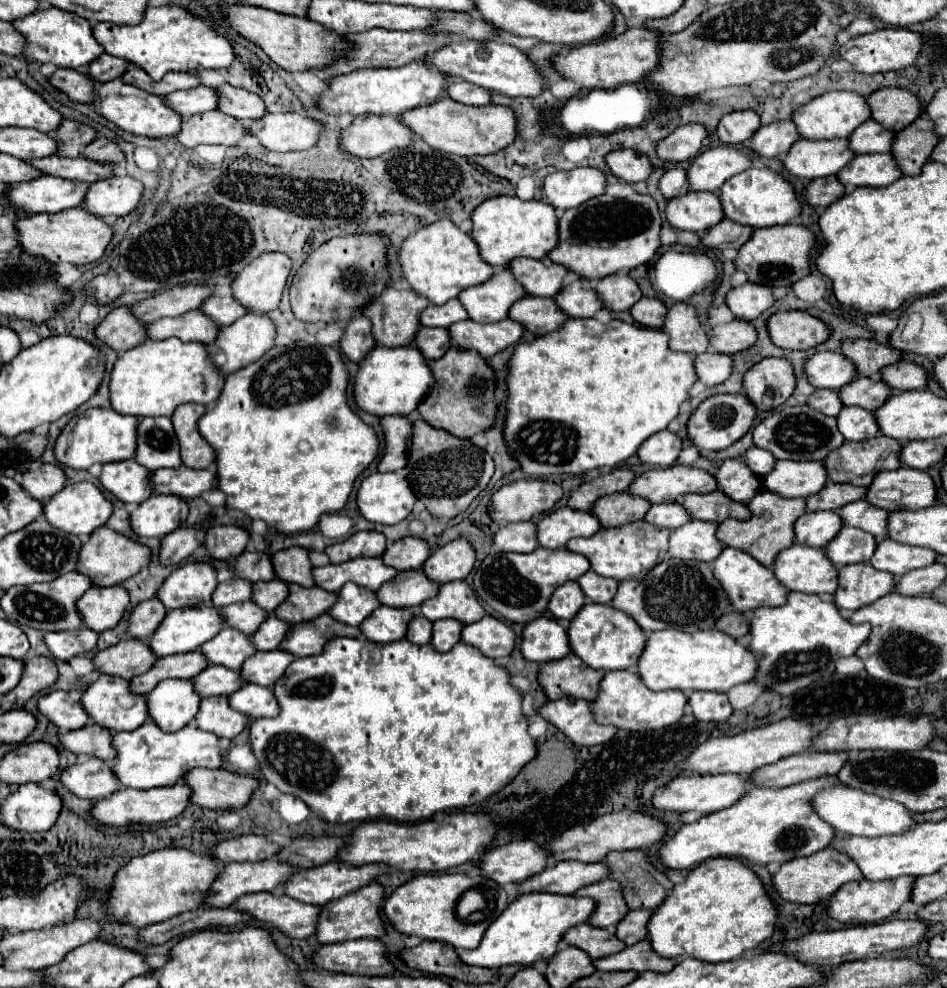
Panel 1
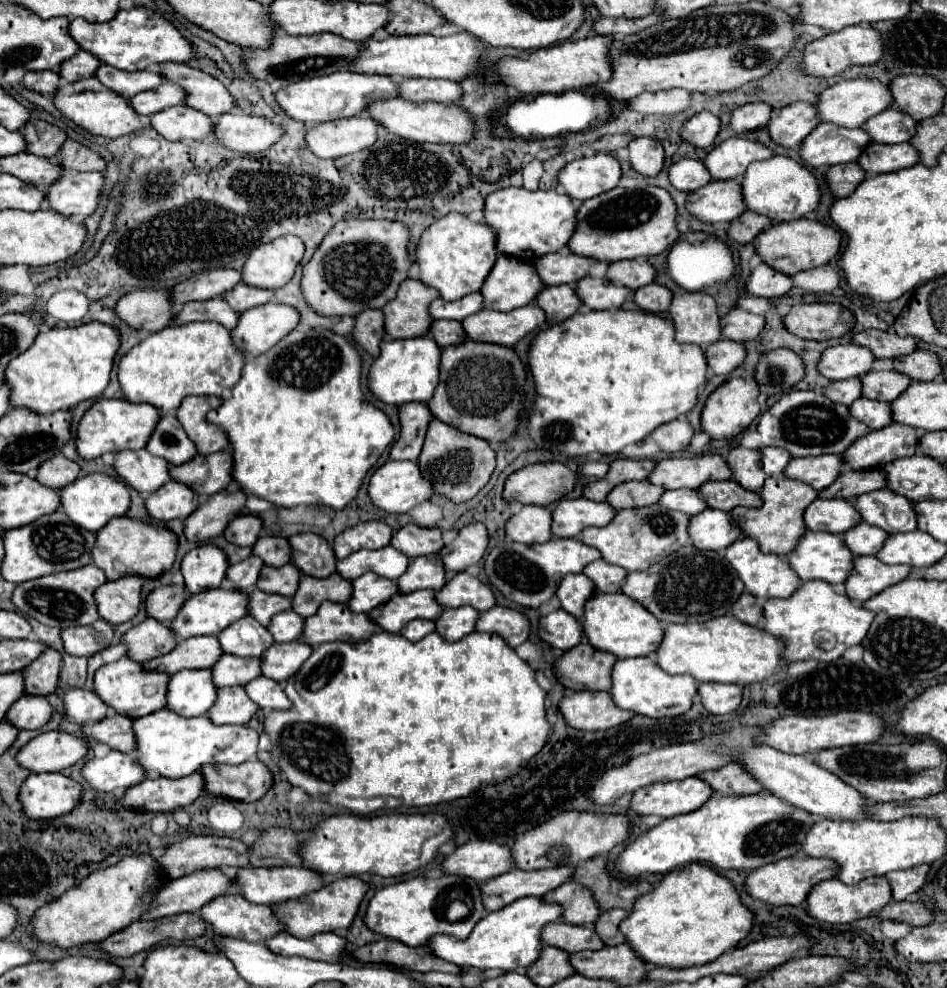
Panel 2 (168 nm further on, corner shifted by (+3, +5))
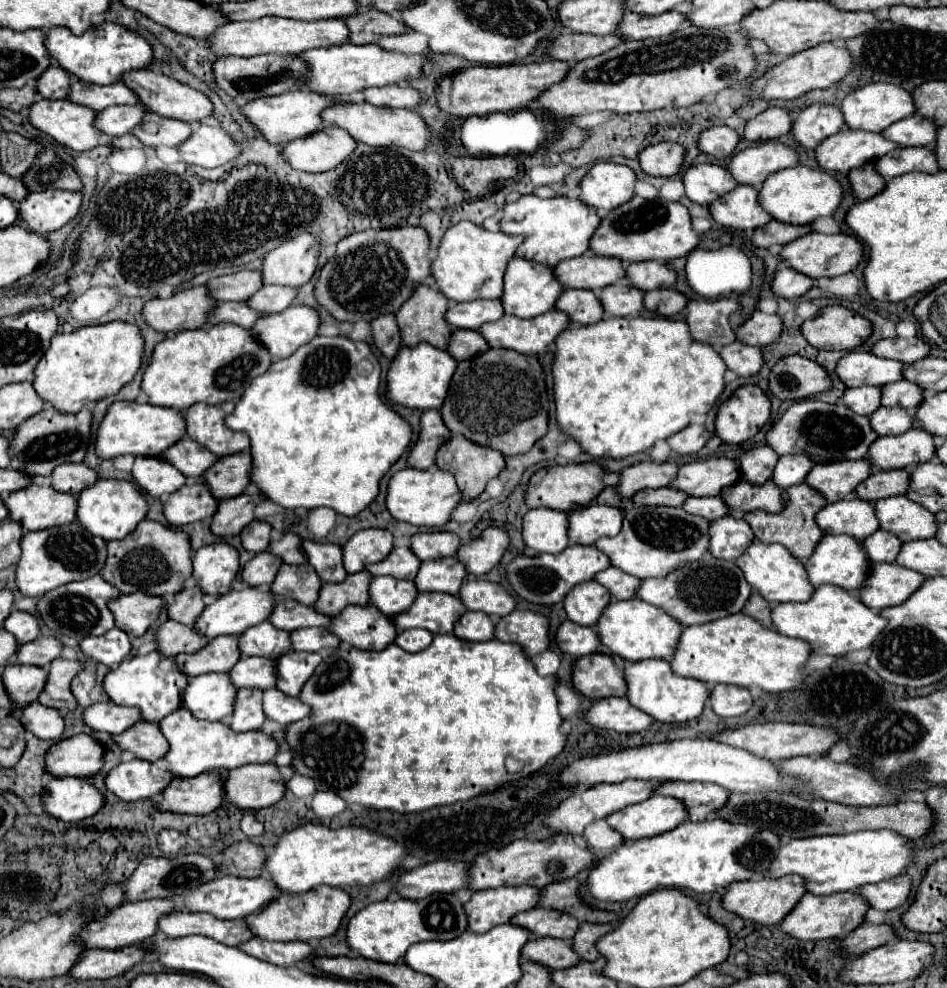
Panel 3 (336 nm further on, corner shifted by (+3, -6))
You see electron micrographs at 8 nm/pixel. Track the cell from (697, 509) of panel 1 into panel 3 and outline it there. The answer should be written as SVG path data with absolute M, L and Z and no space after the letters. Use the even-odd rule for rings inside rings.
M739 480L737 484L723 488L721 498L733 512L753 512L753 510L765 510L765 512L781 512L785 506L785 490L777 488L773 480L767 480L761 486L753 486L747 480Z

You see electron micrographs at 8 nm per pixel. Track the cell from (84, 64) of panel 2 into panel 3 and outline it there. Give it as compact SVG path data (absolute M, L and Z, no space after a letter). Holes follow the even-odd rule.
M51 64L51 68L47 68L43 72L43 76L37 80L35 88L37 88L37 94L41 98L47 98L47 100L59 100L59 98L65 98L67 92L69 92L69 74L65 74L63 68Z

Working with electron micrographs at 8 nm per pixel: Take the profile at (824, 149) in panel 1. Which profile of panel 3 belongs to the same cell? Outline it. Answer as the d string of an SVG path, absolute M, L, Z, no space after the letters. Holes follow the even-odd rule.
M843 128L817 146L817 160L827 172L849 172L873 158L885 156L895 148L899 148L899 144L885 140L879 132Z

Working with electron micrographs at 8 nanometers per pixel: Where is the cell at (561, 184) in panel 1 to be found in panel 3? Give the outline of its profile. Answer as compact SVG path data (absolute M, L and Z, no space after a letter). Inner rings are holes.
M597 162L581 180L581 200L593 208L613 210L633 198L635 182L637 174L629 166Z

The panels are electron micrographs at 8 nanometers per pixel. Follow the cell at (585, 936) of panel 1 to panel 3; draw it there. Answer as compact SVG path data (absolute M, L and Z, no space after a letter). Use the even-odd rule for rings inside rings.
M529 938L521 950L521 956L551 970L561 970L579 964L579 956L575 954L575 950L565 940L557 938Z

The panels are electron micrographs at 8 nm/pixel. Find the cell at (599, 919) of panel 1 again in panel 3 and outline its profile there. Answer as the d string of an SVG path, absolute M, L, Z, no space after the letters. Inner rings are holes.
M531 908L527 912L521 912L511 920L511 924L529 930L537 938L549 936L565 942L573 940L573 934L577 932L579 926L573 916L547 908Z

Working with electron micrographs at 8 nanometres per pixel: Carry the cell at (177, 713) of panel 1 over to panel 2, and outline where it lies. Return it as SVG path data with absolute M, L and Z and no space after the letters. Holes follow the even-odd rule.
M177 671L171 675L167 685L167 709L181 713L183 717L205 715L215 701L215 685L211 671Z

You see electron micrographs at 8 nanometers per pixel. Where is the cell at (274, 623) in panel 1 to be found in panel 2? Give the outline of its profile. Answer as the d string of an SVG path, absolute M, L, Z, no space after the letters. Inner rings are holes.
M295 611L277 613L273 617L273 621L267 625L267 629L277 643L289 643L289 641L295 641L301 635L303 617L299 617Z

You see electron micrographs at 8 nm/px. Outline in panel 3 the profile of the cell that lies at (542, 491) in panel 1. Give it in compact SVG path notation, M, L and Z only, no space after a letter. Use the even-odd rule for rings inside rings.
M585 462L585 464L569 464L569 466L551 466L543 468L533 474L527 490L527 506L529 508L555 508L555 510L571 510L575 506L587 506L603 488L605 470L599 462Z

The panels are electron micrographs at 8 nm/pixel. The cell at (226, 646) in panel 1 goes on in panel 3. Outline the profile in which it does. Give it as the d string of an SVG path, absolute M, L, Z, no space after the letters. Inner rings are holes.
M269 620L245 630L239 636L239 646L245 656L277 658L291 650L291 636L285 630L273 628Z

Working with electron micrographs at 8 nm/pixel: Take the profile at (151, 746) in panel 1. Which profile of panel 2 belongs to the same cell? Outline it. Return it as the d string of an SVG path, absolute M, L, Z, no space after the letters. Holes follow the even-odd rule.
M159 709L157 713L139 717L133 721L137 763L147 775L155 773L159 777L179 779L195 773L205 763L227 763L239 765L255 757L259 733L245 725L213 725L207 715L181 717L169 709Z

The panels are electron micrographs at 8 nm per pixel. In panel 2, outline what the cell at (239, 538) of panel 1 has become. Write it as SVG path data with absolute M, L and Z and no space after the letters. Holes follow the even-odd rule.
M237 515L223 531L223 537L237 547L253 547L261 533L261 527L263 523L257 515Z

